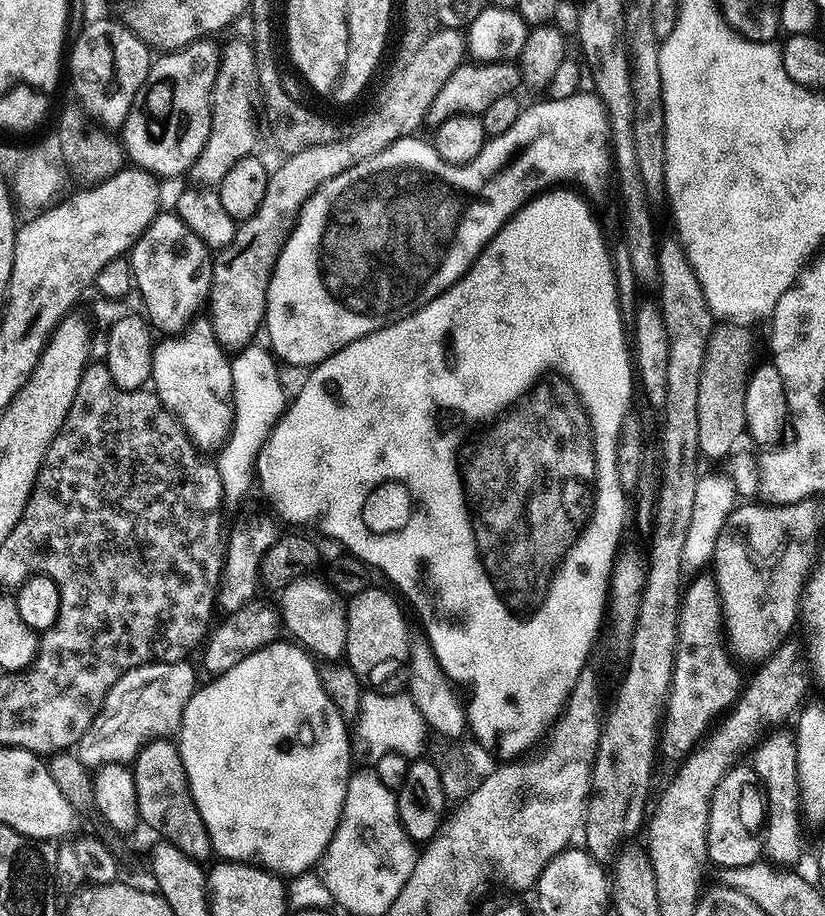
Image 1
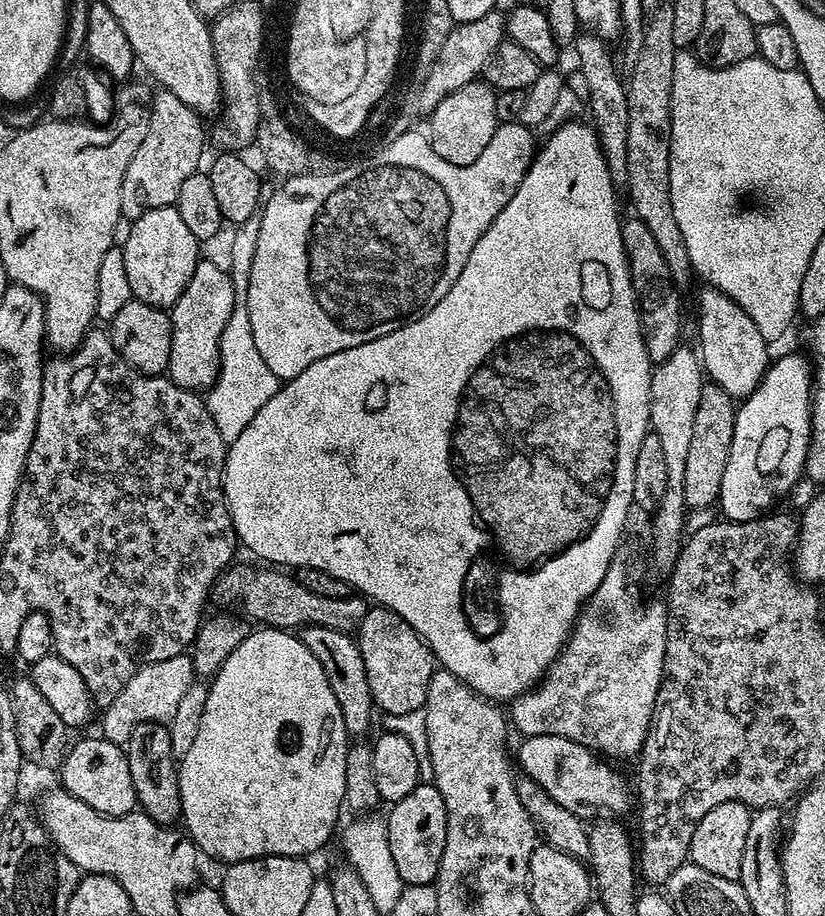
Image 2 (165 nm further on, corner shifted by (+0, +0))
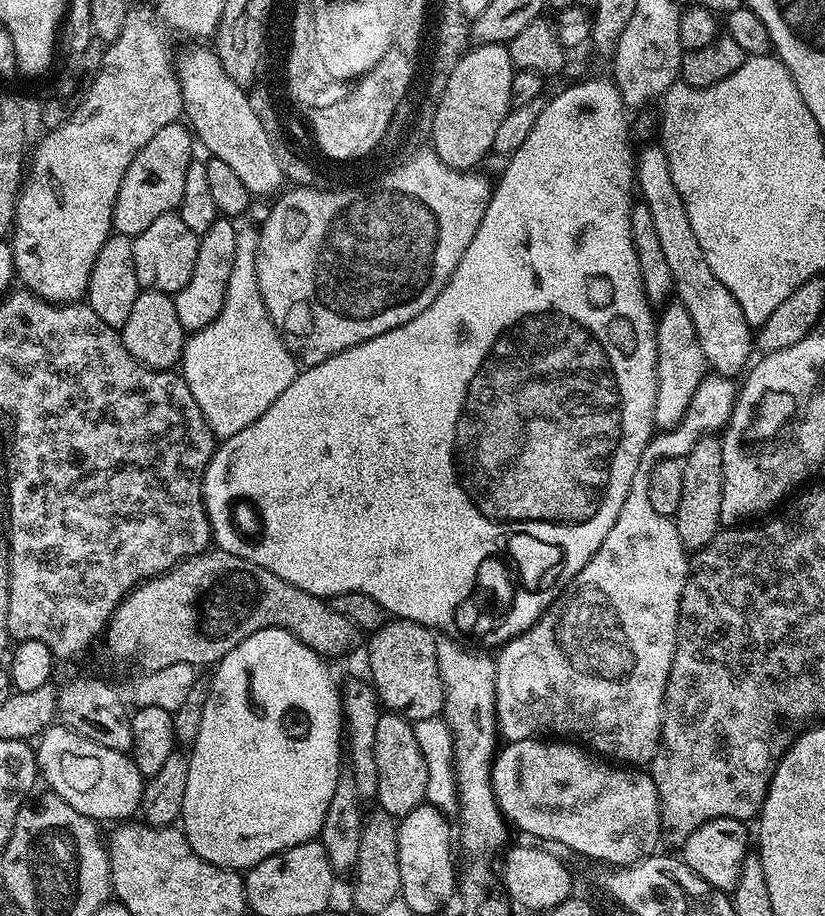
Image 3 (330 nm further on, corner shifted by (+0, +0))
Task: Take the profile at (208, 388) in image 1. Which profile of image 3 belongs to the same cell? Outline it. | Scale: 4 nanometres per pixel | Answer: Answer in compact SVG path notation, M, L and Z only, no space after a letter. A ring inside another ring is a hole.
M218 218L214 226L204 232L198 246L198 259L194 261L194 274L190 274L190 282L186 282L186 286L182 286L182 290L175 293L174 310L178 310L178 322L184 327L185 333L191 334L210 326L210 322L214 322L214 318L218 318L222 310L226 298L226 282L230 282L230 269L234 267L234 246L238 228L232 224L235 223L231 219Z

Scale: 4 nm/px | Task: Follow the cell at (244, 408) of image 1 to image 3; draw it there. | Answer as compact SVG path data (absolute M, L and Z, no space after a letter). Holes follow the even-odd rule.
M241 227L236 233L234 246L234 267L230 269L230 282L226 282L226 298L218 318L210 322L202 330L191 333L184 341L182 357L182 375L186 386L190 386L190 394L194 394L194 402L198 402L198 410L206 418L213 436L226 441L238 430L246 430L250 422L258 422L275 400L294 382L298 371L298 361L290 349L284 345L284 337L274 326L268 316L266 306L262 302L262 292L258 286L258 268L256 266L256 247L260 241L259 231L255 227Z

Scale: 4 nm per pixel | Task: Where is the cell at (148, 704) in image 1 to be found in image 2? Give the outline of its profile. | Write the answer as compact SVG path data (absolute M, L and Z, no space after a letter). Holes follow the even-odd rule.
M188 654L142 666L142 670L138 670L138 674L134 674L134 678L122 686L122 694L118 694L118 698L103 709L103 739L124 746L130 734L134 734L134 726L142 726L146 722L168 724L176 715L177 707L193 681L192 658Z

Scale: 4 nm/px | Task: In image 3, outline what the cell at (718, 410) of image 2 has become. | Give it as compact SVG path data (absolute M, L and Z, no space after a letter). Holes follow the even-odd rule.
M719 435L704 436L694 446L694 450L683 457L686 475L682 481L682 502L678 505L678 514L674 517L674 527L678 530L678 538L688 550L704 548L722 528L720 515L724 475L720 442Z

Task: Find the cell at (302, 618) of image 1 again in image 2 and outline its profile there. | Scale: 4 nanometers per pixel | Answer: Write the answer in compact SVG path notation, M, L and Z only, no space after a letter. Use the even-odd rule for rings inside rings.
M313 624L299 629L298 635L306 646L306 650L310 650L314 658L318 658L330 682L330 690L334 690L334 698L338 698L338 710L342 710L342 718L349 737L363 737L360 735L372 724L374 705L366 678L366 662L362 662L359 643L347 632L330 630L326 626L314 626Z

